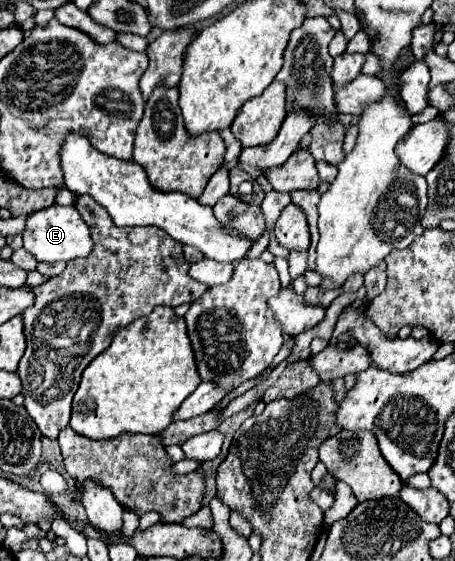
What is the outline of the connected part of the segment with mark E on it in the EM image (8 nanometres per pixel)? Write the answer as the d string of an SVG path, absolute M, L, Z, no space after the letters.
M52 205L48 209L30 213L22 237L24 237L24 249L32 253L38 261L48 261L48 263L70 261L74 257L86 257L92 251L90 231L74 207Z

